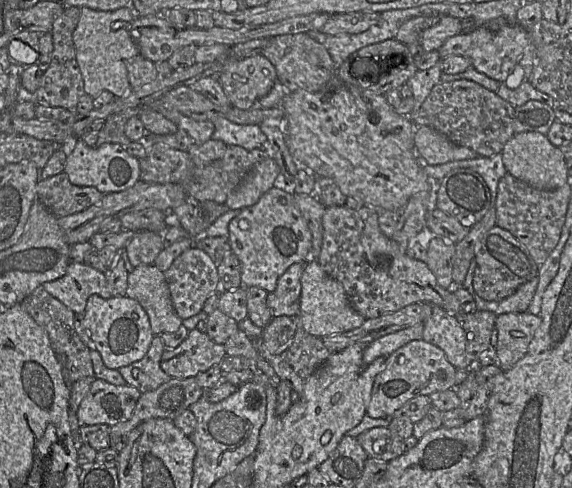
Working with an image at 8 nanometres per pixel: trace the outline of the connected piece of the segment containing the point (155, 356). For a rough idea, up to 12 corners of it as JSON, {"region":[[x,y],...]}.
{"region":[[154,336],[146,355],[118,369],[141,394],[171,377],[161,366],[165,346]]}

